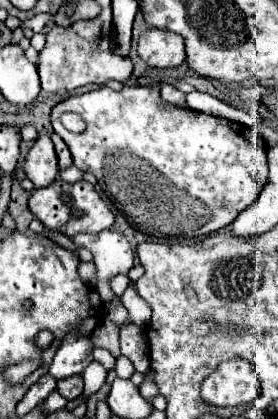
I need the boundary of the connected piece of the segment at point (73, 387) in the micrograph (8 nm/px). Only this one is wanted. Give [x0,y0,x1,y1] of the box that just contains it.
[57,374,83,400]

